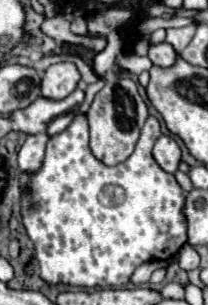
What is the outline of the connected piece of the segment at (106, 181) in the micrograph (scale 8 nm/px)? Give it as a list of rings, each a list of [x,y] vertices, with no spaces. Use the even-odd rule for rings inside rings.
[[[76,113],[64,131],[50,137],[44,165],[36,173],[20,173],[22,225],[34,243],[38,273],[46,283],[120,287],[130,281],[138,265],[170,259],[188,241],[186,217],[182,213],[188,193],[178,185],[176,177],[164,173],[152,157],[152,145],[160,135],[160,123],[150,115],[140,131],[134,153],[124,163],[108,167],[92,155],[88,145],[88,119],[84,113]]]

